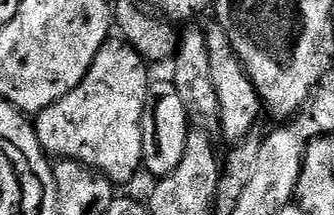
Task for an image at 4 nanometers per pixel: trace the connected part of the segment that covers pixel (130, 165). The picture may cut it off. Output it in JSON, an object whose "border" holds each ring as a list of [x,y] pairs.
{"border":[[[111,36],[97,52],[86,76],[61,100],[34,115],[37,140],[48,156],[55,160],[79,162],[91,170],[98,170],[113,184],[131,182],[143,170],[143,117],[147,103],[149,63],[122,37]]]}

